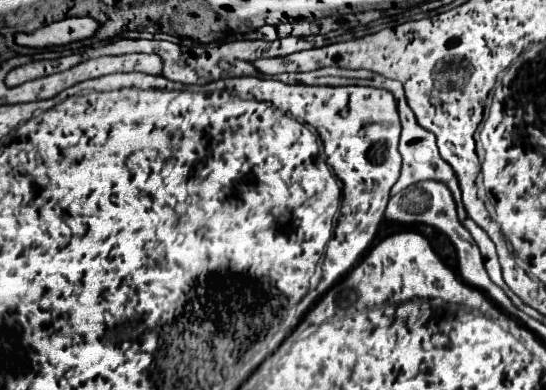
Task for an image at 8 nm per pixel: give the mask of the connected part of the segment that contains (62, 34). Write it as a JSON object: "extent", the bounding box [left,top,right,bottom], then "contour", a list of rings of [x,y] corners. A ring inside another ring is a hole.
{"extent":[16,17,98,47],"contour":[[[68,17],[64,21],[50,23],[30,35],[18,33],[16,43],[18,45],[28,45],[28,47],[48,47],[48,45],[64,45],[76,39],[84,39],[94,35],[98,29],[96,21],[90,17]]]}

